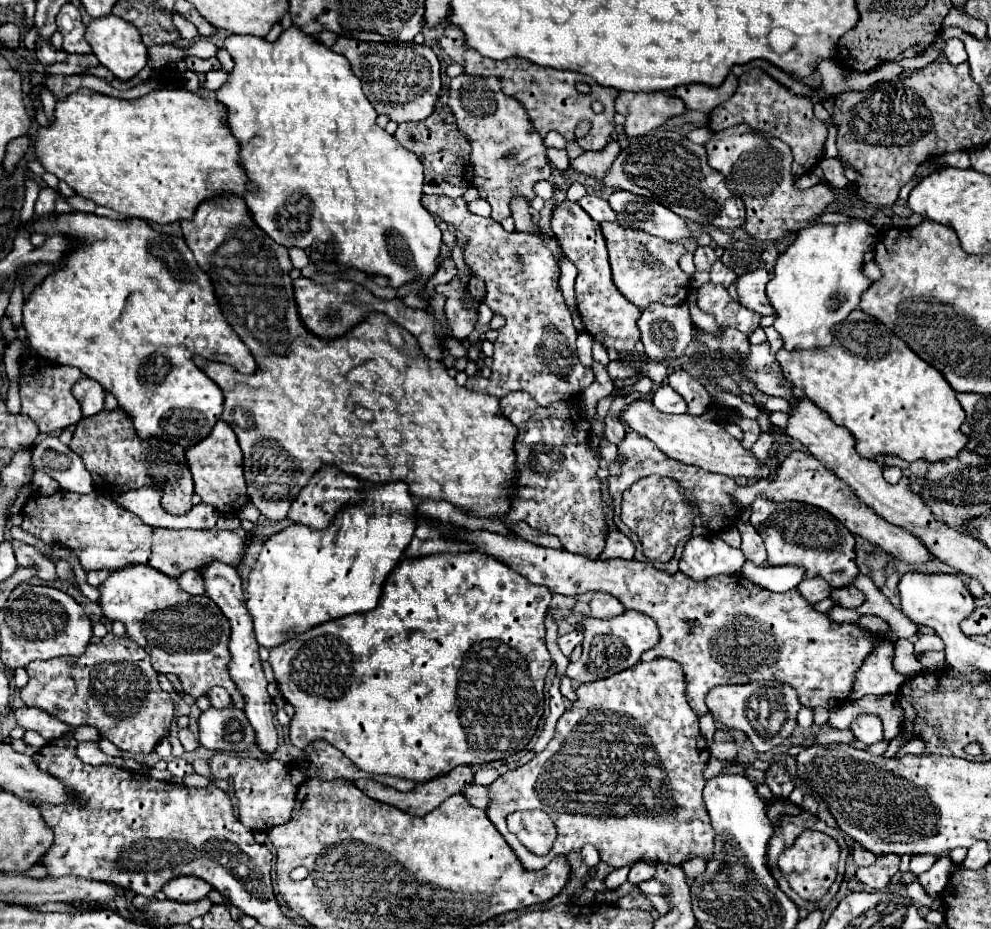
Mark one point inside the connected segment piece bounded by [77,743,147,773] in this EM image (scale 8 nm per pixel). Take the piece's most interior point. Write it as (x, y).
(90, 753)

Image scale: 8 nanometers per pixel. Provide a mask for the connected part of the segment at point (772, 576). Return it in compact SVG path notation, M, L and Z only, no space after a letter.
M745 561L743 575L767 591L785 593L785 591L795 589L803 581L805 567L801 567L801 565L781 565L781 567L769 565L769 567L763 567L763 565L755 565L751 561Z

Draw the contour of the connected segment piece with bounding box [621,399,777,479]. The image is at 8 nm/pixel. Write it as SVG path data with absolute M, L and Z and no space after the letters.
M635 401L629 405L629 409L623 413L623 423L627 423L631 429L635 429L639 435L645 435L649 441L653 441L667 457L677 459L687 465L701 467L711 473L719 473L736 478L743 475L747 479L763 479L769 477L775 469L777 463L773 459L767 459L765 463L759 463L753 451L745 449L741 441L731 437L723 425L703 419L703 417L693 417L693 415L665 415L653 407L651 401Z

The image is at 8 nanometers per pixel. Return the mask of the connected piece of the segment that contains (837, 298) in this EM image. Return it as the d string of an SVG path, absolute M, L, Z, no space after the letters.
M853 219L837 225L809 225L797 231L795 241L779 255L773 279L767 285L767 295L777 311L773 327L783 337L785 349L811 349L831 343L833 325L841 323L853 309L857 309L861 295L873 285L873 281L863 273L863 255L875 247L877 235L879 231L865 219Z

